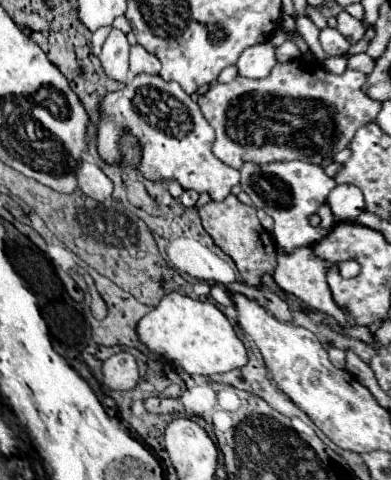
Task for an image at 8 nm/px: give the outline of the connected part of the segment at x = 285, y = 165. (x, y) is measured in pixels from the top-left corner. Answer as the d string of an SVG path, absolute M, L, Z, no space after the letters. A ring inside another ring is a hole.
M292 160L292 162L270 162L270 164L254 164L246 162L240 168L242 174L242 190L252 198L254 208L264 210L274 218L274 238L282 252L292 252L298 246L308 246L326 238L332 228L310 226L310 216L318 212L318 208L326 202L330 190L336 186L336 180L330 178L322 166Z

